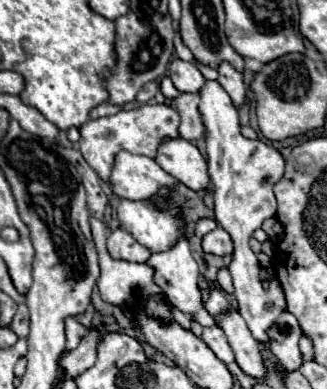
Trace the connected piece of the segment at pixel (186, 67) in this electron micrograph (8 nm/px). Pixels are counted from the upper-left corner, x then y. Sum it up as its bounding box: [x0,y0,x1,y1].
[168,59,206,93]

